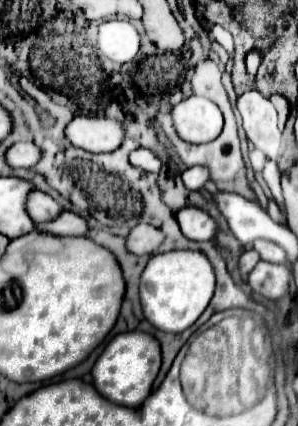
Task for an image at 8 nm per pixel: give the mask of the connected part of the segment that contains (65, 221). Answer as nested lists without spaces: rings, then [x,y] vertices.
[[[61,212],[61,216],[57,216],[57,220],[51,220],[49,224],[37,224],[39,232],[49,232],[55,236],[85,236],[87,232],[87,222],[77,216],[75,212]]]

